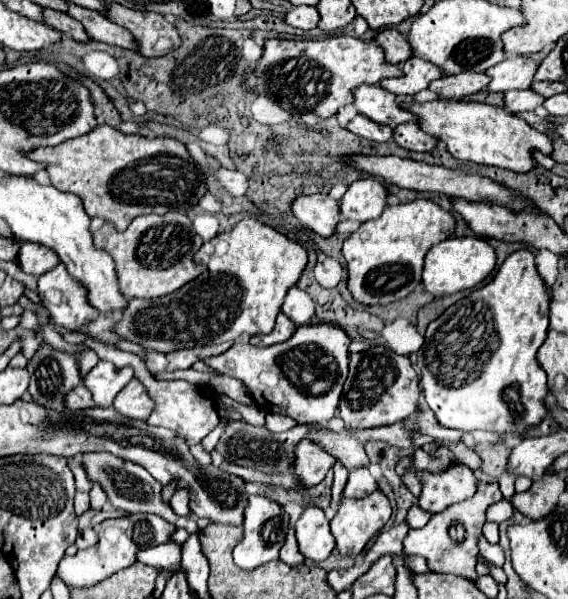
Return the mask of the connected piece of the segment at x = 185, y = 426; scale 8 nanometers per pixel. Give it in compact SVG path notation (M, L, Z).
M87 340L85 346L93 348L101 360L111 360L117 366L131 366L135 370L135 378L147 388L147 392L151 392L151 398L155 400L155 408L153 408L147 424L173 430L177 436L183 436L189 446L199 444L215 428L215 424L219 424L217 406L215 406L215 400L207 388L191 384L187 380L157 380L153 374L149 374L149 370L145 368L143 360L137 354L123 352L119 348L113 348L111 344L99 344L99 342Z

